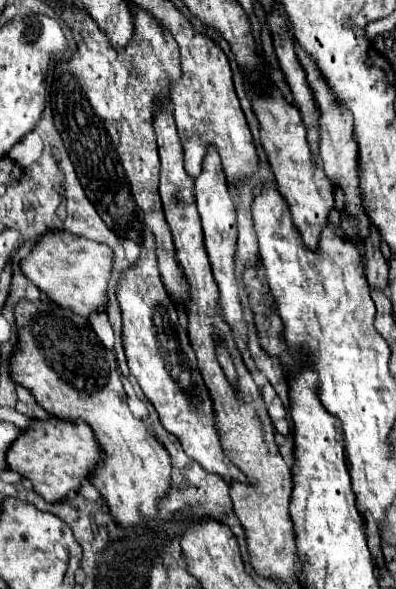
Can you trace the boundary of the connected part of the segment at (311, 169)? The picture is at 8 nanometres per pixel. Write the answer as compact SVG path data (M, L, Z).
M273 90L273 94L269 94L269 98L261 98L261 94L253 94L251 102L253 102L253 112L261 126L261 144L271 162L277 188L279 188L281 196L285 194L293 222L295 222L297 230L301 232L305 246L309 250L317 252L319 240L321 240L321 230L323 230L325 222L329 220L329 212L335 206L333 184L329 182L327 174L323 172L321 162L313 160L313 154L305 140L305 126L303 126L299 110L291 102L287 102L279 90Z

